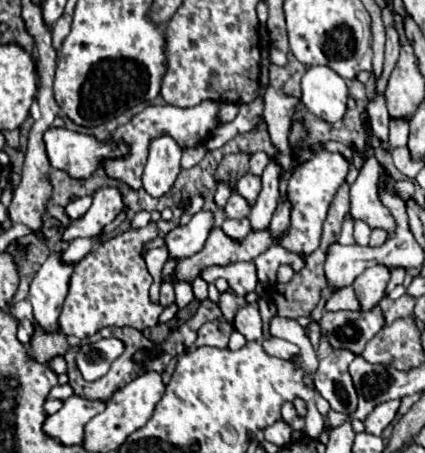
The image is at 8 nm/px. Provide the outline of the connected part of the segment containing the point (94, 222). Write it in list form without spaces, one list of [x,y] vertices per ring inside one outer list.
[[[103,187],[95,193],[93,205],[87,215],[79,221],[73,221],[69,227],[63,229],[63,241],[73,241],[79,237],[97,237],[101,229],[111,223],[123,209],[121,193],[113,187]]]

